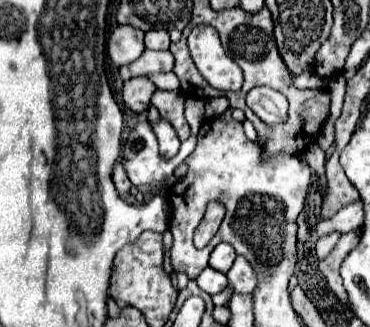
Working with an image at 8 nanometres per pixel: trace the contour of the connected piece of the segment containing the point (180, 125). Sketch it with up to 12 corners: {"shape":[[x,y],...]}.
{"shape":[[157,89],[151,105],[173,125],[179,139],[189,137],[179,91]]}

